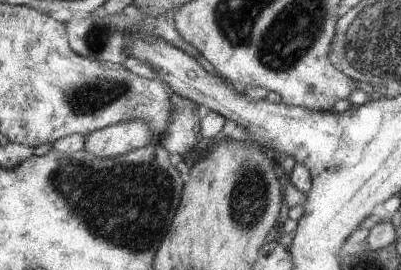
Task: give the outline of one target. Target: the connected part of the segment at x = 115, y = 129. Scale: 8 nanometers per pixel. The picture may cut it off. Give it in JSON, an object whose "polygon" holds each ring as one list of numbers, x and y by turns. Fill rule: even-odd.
{"polygon":[[143,121,119,123,85,135,83,149,99,158,118,158,135,149,158,143,158,136]]}

